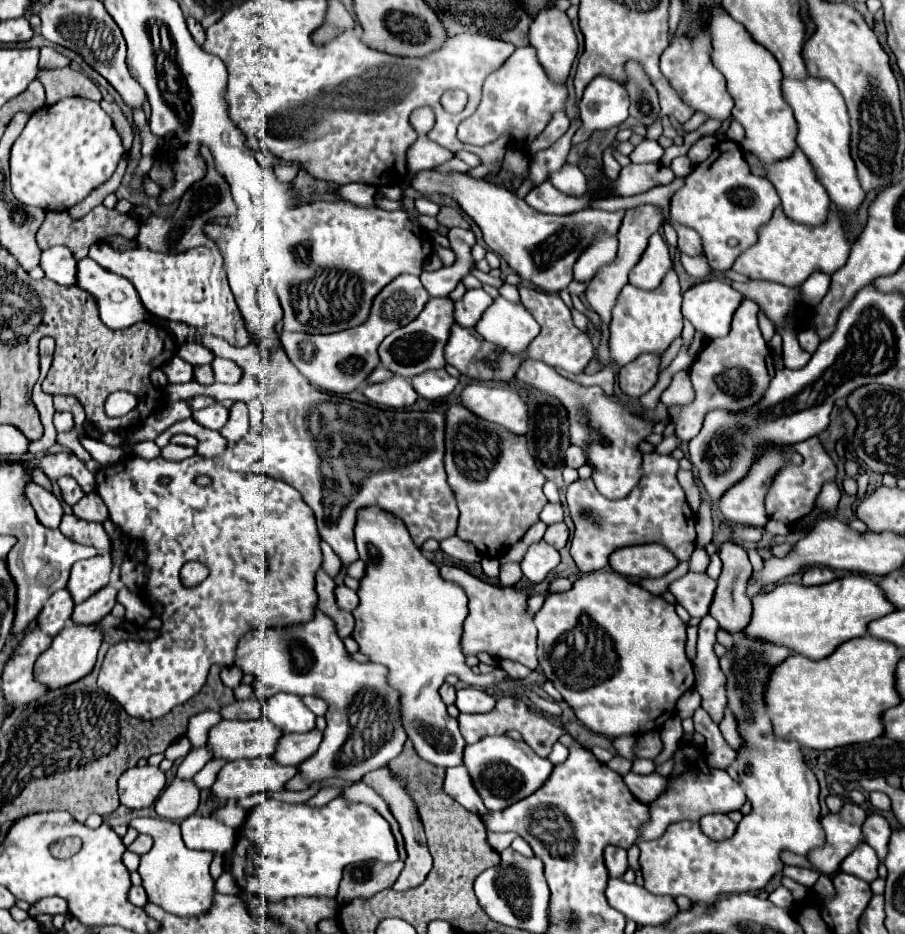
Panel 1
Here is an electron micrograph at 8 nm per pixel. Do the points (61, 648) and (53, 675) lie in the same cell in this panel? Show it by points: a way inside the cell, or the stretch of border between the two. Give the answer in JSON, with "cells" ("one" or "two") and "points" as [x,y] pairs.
{"cells":"one","points":[[59,662]]}

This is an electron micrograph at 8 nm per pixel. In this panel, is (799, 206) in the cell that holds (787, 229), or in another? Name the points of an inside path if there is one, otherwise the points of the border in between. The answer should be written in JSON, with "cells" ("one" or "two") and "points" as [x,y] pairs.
{"cells":"two","points":[[781,205],[784,213],[791,220],[812,227],[824,226],[824,223],[829,219],[829,212],[831,211]]}

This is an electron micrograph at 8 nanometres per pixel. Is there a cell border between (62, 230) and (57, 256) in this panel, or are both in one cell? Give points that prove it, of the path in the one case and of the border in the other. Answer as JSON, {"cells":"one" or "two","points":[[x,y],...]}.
{"cells":"two","points":[[42,250],[51,249],[52,247],[58,245],[63,245],[64,247],[70,249],[72,255],[78,260]]}

